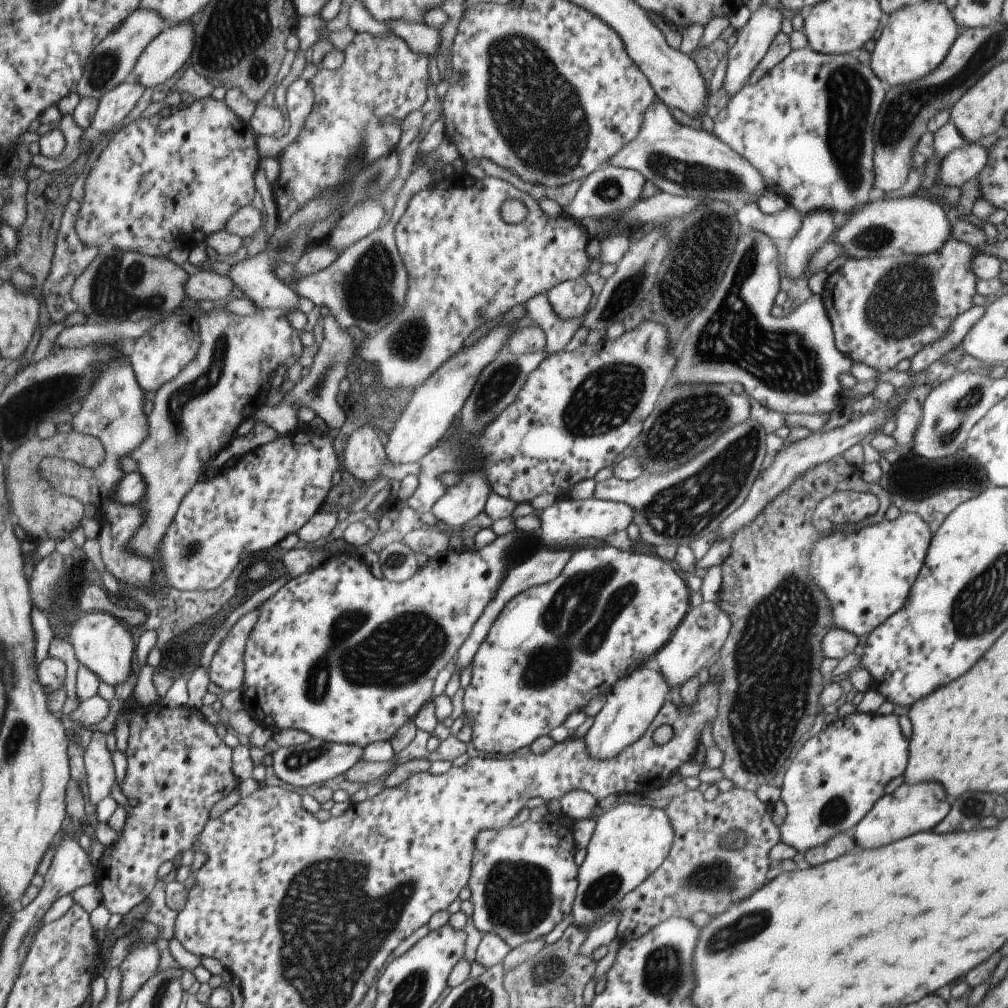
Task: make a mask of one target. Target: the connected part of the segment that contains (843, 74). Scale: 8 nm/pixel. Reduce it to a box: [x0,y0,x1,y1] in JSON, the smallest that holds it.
[714,46,886,214]

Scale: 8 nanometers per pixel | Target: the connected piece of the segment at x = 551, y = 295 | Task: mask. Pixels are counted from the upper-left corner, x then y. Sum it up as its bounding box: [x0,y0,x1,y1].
[545,276,593,320]

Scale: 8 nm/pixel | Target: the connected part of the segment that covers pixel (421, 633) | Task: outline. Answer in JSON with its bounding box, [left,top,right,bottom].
[242,530,530,748]

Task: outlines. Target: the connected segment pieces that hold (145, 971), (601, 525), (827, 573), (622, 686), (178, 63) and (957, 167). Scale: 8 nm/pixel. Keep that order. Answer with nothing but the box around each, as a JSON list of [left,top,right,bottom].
[[119,943,162,999],[538,497,635,550],[809,513,932,638],[584,665,671,760],[131,22,194,88],[937,141,988,187]]

